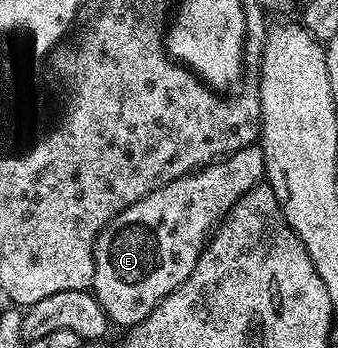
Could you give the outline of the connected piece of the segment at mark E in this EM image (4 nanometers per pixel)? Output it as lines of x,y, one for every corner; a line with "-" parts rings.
259,144
247,145
219,161
213,161
203,169
158,186
150,195
138,199
133,205
114,215
114,219
110,219
96,237
94,279
90,286
90,292
98,299
109,322
113,326
131,327
146,319
146,315
154,311
163,297
173,293
191,275
208,238
227,217
234,203
264,180
264,150

